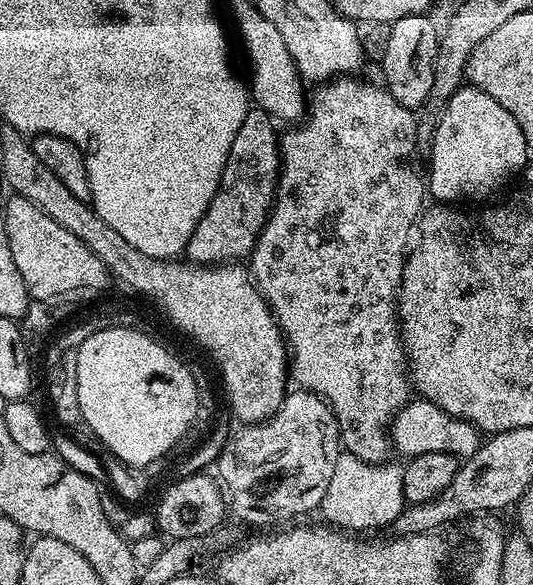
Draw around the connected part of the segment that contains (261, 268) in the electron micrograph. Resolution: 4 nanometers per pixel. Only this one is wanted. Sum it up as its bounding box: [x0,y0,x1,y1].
[249,75,425,463]

